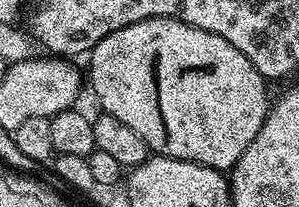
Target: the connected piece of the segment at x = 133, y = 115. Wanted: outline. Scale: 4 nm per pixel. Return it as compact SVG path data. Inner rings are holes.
M148 18L131 24L127 28L119 28L115 32L103 36L103 40L99 40L99 44L93 46L87 55L87 61L89 61L87 82L88 85L89 82L93 85L93 94L97 97L98 104L101 105L100 109L106 114L115 116L115 120L123 120L123 124L127 124L127 128L132 128L145 141L146 146L154 155L162 158L178 158L212 170L232 171L239 156L243 156L243 152L247 152L247 144L251 144L251 140L255 140L255 136L259 136L259 128L263 128L265 117L269 115L271 97L269 98L269 90L265 87L268 86L267 80L257 71L255 64L251 64L251 60L247 60L247 56L243 56L243 52L239 52L239 48L235 48L235 44L227 44L227 40L223 40L223 36L215 36L215 32L207 32L203 28L195 28L191 24L183 24L174 18Z

